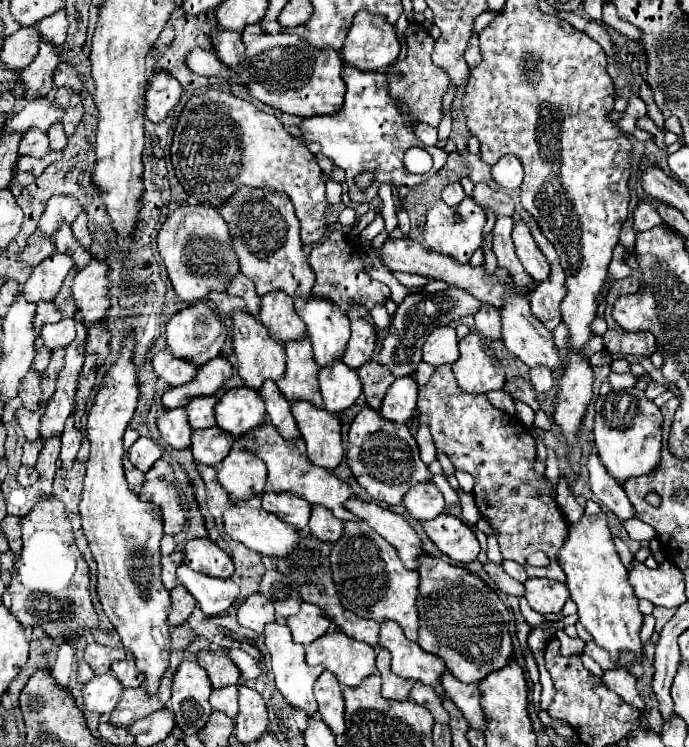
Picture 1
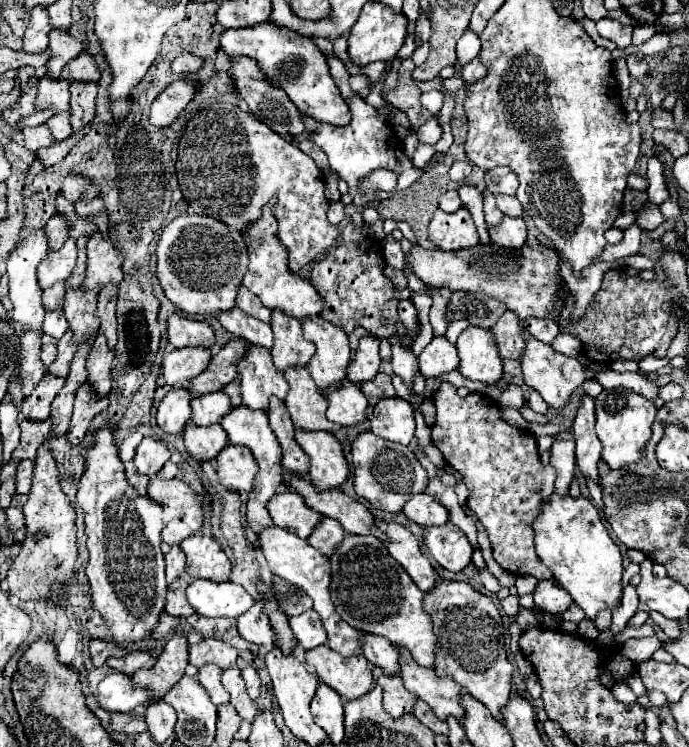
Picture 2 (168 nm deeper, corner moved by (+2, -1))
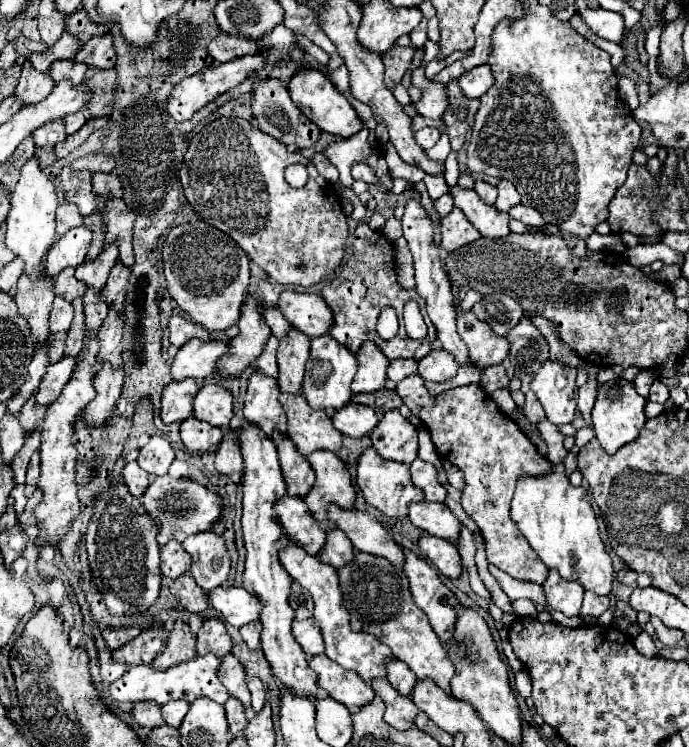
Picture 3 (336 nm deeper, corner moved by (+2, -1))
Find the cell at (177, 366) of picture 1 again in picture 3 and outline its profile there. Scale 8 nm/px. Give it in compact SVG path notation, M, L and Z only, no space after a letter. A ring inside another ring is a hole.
M218 340L186 342L178 350L178 354L172 362L172 378L182 380L182 378L190 376L190 378L202 380L202 378L210 376L216 368L216 360L222 354L226 354L226 350L228 350L226 342L218 342Z

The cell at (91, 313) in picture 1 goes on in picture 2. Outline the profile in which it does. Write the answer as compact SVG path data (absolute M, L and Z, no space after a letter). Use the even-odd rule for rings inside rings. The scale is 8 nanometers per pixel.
M94 232L88 238L88 274L84 280L84 288L92 290L96 286L104 288L106 284L122 282L122 254L116 250L114 240L110 236L102 236Z

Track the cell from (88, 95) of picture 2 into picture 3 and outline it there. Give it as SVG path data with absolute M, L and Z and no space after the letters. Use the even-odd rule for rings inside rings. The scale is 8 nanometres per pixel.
M114 68L110 70L94 70L92 76L86 80L88 90L92 92L92 98L88 100L86 108L92 118L102 118L112 112L112 86L116 82Z

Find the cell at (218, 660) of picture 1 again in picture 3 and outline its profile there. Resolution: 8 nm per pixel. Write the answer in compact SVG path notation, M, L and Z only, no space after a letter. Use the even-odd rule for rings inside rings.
M204 620L198 636L196 636L196 654L214 654L216 658L224 658L232 648L232 638L228 636L224 624L220 620Z

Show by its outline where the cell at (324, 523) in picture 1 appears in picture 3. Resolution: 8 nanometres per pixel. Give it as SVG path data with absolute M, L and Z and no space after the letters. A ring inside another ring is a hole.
M336 528L336 530L326 532L326 544L320 550L318 558L334 568L340 568L340 566L352 562L352 552L354 552L352 542L348 542L346 534Z

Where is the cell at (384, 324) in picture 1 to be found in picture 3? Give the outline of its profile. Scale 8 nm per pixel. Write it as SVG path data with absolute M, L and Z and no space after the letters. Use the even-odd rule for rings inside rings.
M395 359L390 361L387 376L395 383L400 382L409 375L417 373L418 363L414 359Z

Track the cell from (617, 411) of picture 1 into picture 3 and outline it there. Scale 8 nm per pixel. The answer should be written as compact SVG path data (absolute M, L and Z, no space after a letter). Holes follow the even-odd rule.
M624 378L610 380L610 382L606 382L598 388L596 404L594 404L594 410L592 410L592 428L596 432L596 438L598 438L600 446L608 454L616 454L616 450L620 450L624 444L638 438L640 430L646 424L644 408L646 408L646 398L642 398L634 390L634 384L624 380Z

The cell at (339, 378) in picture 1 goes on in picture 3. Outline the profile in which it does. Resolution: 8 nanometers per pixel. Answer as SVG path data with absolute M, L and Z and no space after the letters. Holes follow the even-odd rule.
M348 402L348 406L342 406L334 412L332 422L342 434L362 438L374 430L374 426L378 424L378 416L370 406Z

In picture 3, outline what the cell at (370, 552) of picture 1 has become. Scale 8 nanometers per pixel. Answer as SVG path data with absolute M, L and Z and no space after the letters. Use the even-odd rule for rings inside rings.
M356 550L354 560L338 570L338 578L344 606L350 612L352 630L374 634L386 646L390 646L392 654L398 660L406 662L418 678L432 678L442 690L450 692L454 666L442 642L436 638L436 632L432 630L426 614L418 606L414 606L406 574L400 568L392 566L392 562L388 562L386 558Z

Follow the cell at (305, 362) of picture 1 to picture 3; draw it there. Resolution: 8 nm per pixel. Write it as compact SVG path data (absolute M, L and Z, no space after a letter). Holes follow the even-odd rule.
M282 392L280 402L288 416L288 436L296 442L300 454L308 456L314 450L340 450L342 434L332 426L326 410L312 410L312 406L304 402L302 392Z

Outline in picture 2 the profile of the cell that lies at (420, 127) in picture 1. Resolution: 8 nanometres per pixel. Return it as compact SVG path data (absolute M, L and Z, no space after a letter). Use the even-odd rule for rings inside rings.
M432 118L432 120L428 120L424 126L420 126L416 130L416 136L418 136L418 140L422 144L436 144L440 140L440 136L442 136L442 128L440 128L438 120Z

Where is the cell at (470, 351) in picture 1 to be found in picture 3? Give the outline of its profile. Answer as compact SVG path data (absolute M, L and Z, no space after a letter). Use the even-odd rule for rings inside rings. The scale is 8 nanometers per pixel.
M458 302L456 312L458 312L458 334L468 346L470 362L480 368L502 364L510 350L508 340L504 336L494 334L492 328L486 322L478 320L472 312L462 312Z

